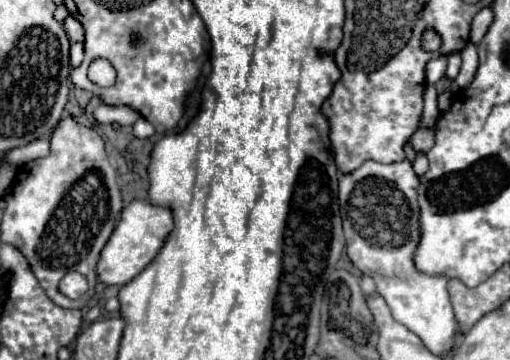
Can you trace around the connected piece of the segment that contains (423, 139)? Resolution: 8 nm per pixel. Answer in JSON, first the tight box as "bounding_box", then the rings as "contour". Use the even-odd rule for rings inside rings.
{"bounding_box":[413,125,435,153],"contour":[[[435,125],[427,129],[417,129],[413,133],[413,147],[417,153],[427,153],[435,143]]]}

